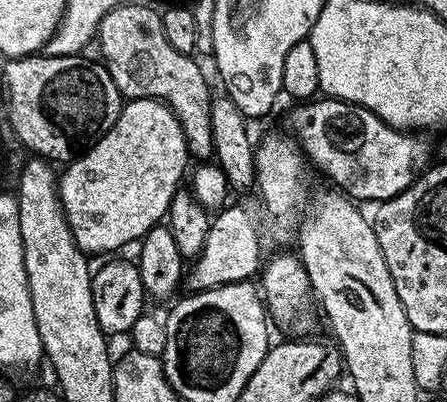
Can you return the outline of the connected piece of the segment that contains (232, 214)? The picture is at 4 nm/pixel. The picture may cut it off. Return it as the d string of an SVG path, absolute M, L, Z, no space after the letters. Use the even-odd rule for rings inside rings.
M249 203L228 204L212 218L204 249L197 257L184 278L188 292L206 291L228 283L243 283L252 280L262 270L261 217ZM253 275L253 276L252 276Z

